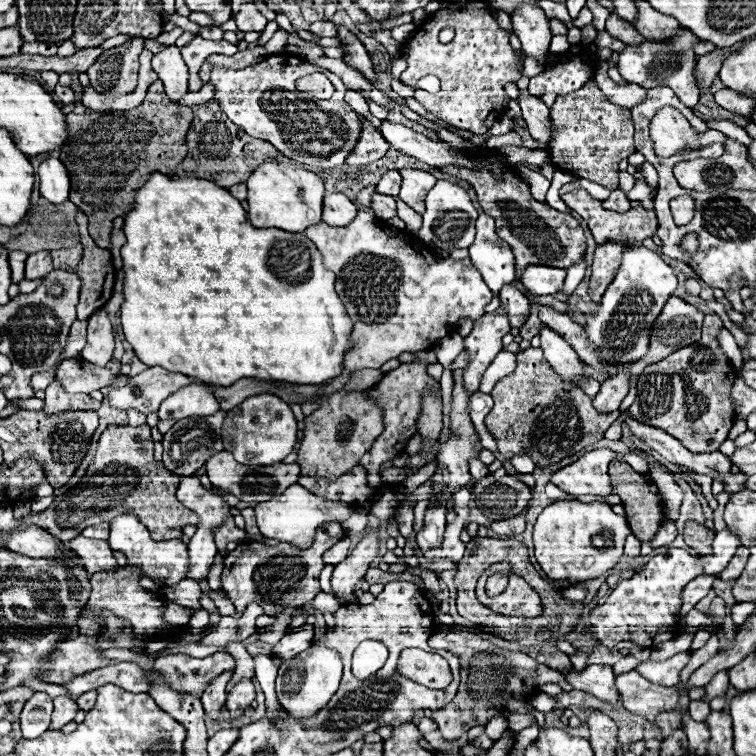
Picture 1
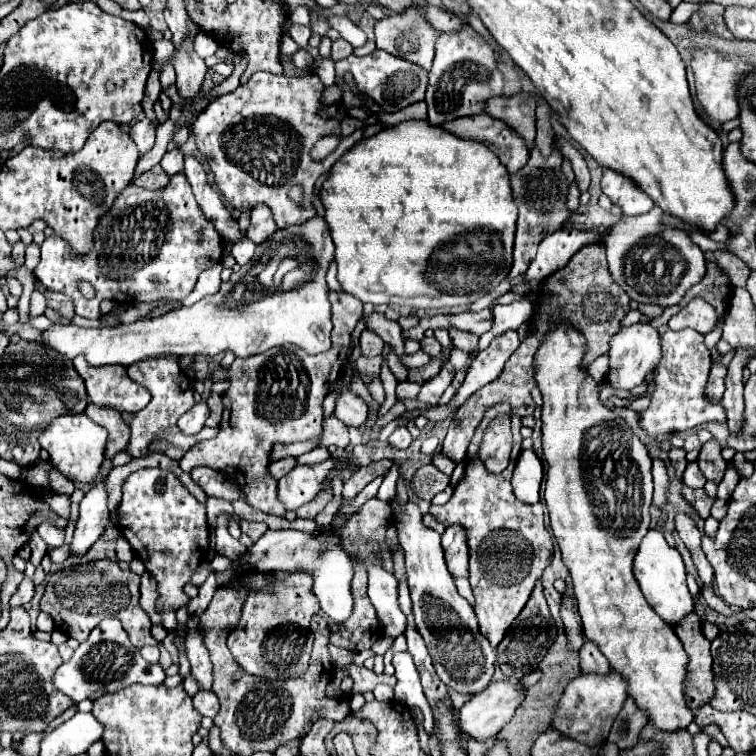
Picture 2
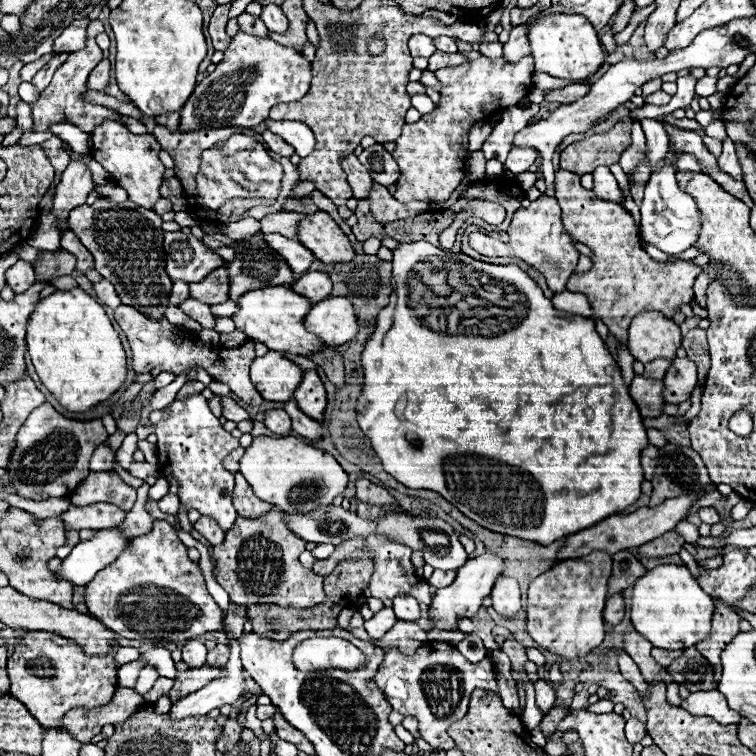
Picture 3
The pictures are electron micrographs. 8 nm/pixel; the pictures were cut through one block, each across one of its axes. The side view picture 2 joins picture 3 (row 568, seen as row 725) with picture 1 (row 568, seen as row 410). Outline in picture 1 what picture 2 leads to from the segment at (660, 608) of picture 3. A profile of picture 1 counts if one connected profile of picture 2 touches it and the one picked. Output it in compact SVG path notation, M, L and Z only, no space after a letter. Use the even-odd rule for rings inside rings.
M558 500L546 506L534 524L534 554L550 580L580 584L600 578L620 562L628 534L632 530L626 516L612 512L610 504Z

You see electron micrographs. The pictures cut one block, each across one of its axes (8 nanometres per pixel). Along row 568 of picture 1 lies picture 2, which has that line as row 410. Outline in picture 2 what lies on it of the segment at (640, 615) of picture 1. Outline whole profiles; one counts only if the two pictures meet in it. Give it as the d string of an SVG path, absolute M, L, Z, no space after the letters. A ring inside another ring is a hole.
M666 330L660 334L662 360L654 368L654 392L650 394L650 406L640 412L640 426L650 438L662 438L674 432L690 430L704 422L726 422L726 414L720 402L704 398L704 388L710 372L710 350L704 346L704 336L684 330Z

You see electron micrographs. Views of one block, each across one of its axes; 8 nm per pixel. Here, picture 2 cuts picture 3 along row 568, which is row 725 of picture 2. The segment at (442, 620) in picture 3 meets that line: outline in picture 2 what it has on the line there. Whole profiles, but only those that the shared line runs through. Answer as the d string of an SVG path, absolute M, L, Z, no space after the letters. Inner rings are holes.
M492 682L458 710L458 724L466 736L486 742L502 730L522 700L524 690L518 682Z

